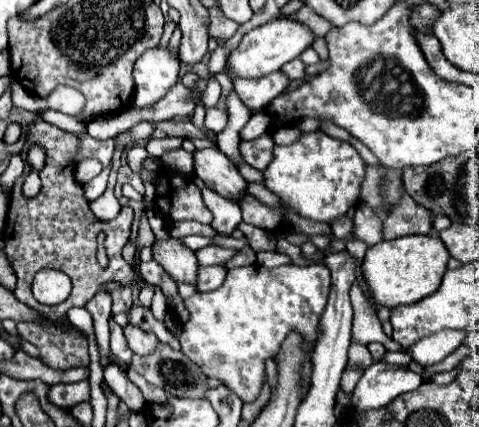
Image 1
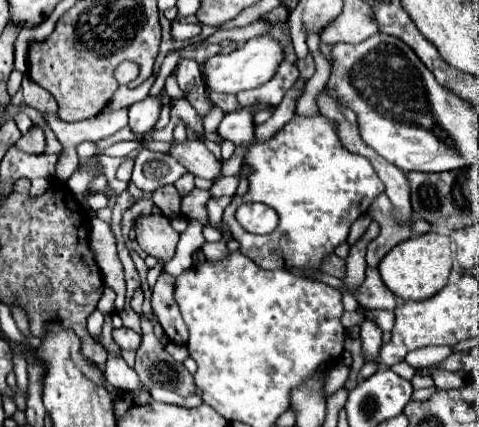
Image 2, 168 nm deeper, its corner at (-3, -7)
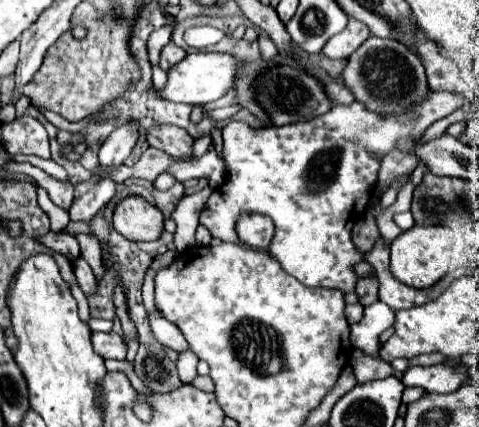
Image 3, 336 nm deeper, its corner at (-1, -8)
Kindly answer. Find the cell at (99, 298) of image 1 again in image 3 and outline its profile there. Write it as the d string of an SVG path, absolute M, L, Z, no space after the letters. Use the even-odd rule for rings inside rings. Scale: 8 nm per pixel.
M75 234L79 246L81 246L81 256L89 262L95 278L103 280L103 266L101 266L101 246L97 244L91 234Z

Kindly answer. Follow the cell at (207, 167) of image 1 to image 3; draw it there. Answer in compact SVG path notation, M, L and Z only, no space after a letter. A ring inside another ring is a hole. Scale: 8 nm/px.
M155 126L149 136L149 144L165 154L169 154L175 160L191 160L193 158L193 142L195 138L189 136L183 128L179 126Z

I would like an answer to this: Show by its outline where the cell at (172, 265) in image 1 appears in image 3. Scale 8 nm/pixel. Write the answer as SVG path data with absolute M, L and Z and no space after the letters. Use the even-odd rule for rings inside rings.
M129 196L117 204L113 224L119 234L133 242L159 240L165 230L165 218L159 208L139 196Z

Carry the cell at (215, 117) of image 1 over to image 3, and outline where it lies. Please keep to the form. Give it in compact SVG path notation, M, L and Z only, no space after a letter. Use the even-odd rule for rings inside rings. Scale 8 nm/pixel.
M429 92L427 100L421 106L413 106L401 116L393 118L377 118L373 112L365 110L363 104L353 102L349 106L333 106L325 116L317 116L311 120L301 120L285 126L265 126L255 128L241 120L229 120L223 126L223 156L229 166L229 176L221 188L217 188L209 196L205 208L201 210L199 222L209 228L213 238L223 242L239 244L235 232L235 220L239 212L259 212L267 214L275 222L275 236L269 244L269 256L275 258L281 268L295 276L305 286L323 286L353 292L357 274L351 270L355 262L361 262L361 252L351 242L351 228L355 220L365 212L371 202L373 186L377 182L379 160L373 158L373 152L385 156L395 148L395 142L405 136L419 138L423 132L439 118L451 114L461 108L461 96L449 92Z

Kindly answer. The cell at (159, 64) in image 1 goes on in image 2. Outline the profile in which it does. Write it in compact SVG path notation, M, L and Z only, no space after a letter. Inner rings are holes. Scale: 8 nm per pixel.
M147 97L129 107L129 123L127 127L137 133L147 133L155 127L159 117L159 97Z

